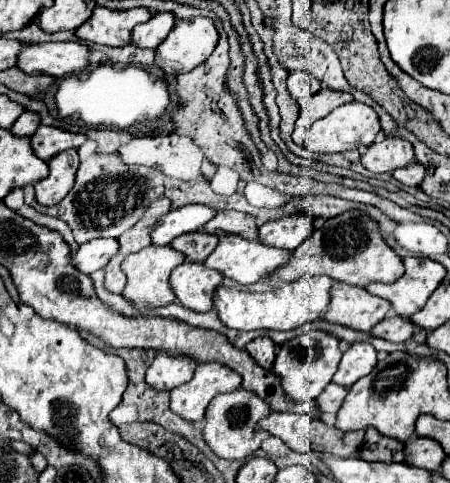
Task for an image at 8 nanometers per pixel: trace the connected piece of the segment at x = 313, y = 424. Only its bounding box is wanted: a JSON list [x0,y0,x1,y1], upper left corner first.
[257,412,365,458]

